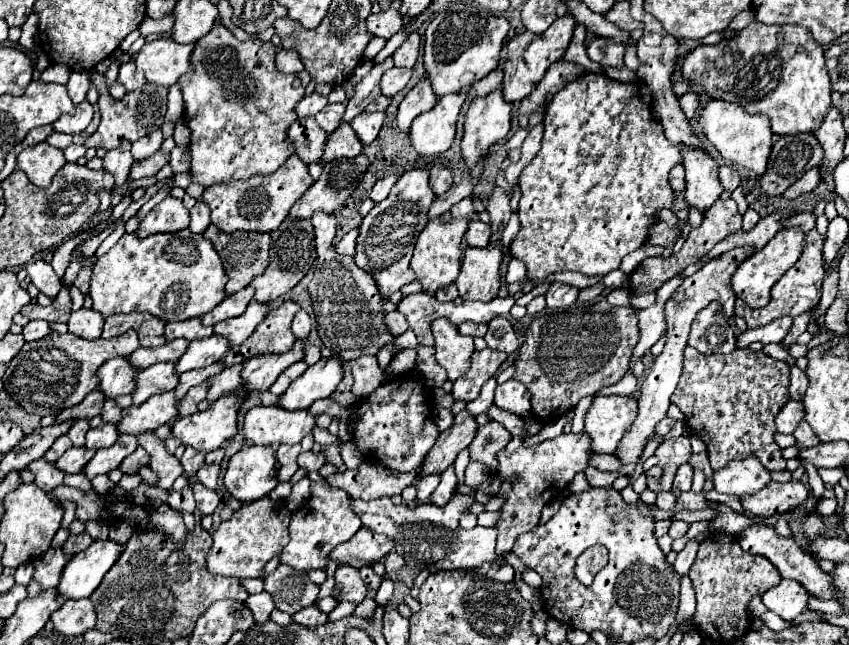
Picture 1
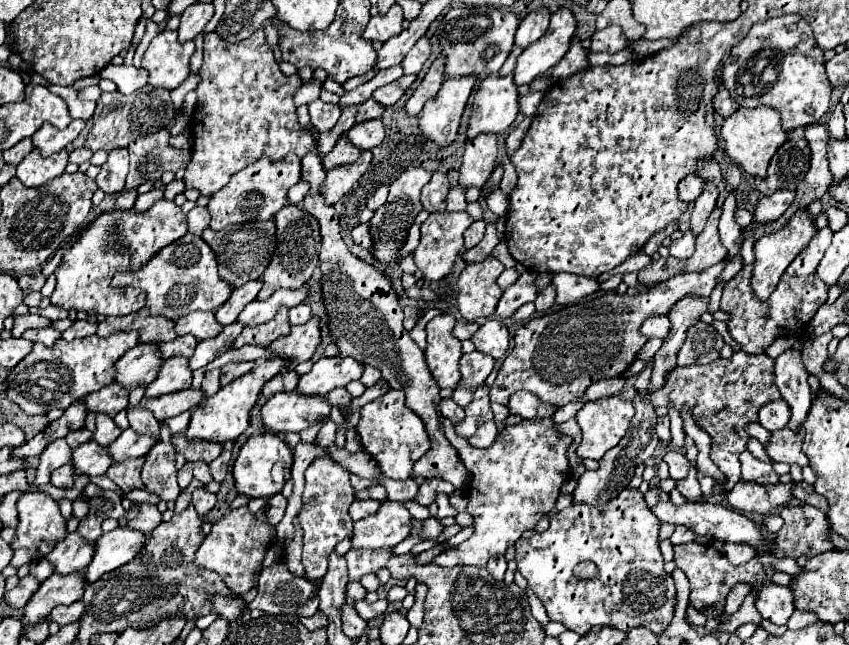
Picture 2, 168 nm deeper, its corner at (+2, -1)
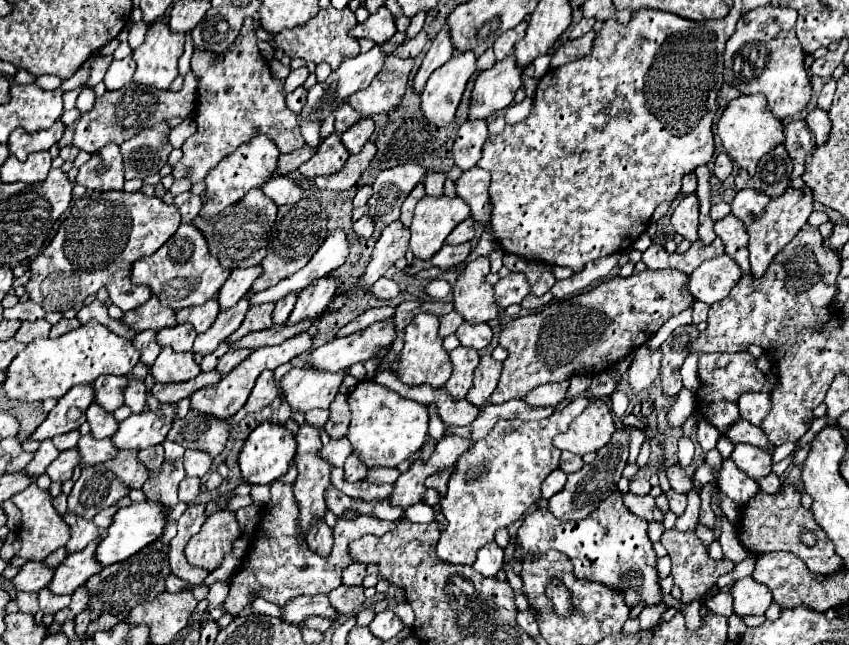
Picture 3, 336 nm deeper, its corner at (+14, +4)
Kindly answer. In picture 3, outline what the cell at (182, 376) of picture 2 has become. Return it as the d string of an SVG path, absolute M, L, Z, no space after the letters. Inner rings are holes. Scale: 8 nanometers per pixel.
M162 348L160 356L152 366L156 382L186 382L200 374L200 364L196 364L192 352L174 352L172 348Z

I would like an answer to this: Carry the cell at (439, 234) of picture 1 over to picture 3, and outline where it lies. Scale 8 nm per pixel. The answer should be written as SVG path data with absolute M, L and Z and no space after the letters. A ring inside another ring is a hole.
M424 196L414 210L410 250L416 258L430 260L442 248L446 236L468 216L468 204L462 198Z

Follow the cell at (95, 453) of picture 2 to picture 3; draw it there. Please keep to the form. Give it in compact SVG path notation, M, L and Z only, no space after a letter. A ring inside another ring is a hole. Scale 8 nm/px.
M90 434L82 436L78 442L78 450L82 454L82 464L102 464L110 458L114 458L118 454L118 448L114 446L114 442L110 438L98 440Z

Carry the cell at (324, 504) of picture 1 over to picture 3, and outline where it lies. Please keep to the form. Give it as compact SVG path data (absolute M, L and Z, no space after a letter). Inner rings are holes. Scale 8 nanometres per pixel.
M304 422L296 434L296 442L298 442L298 450L296 450L296 456L294 456L294 462L298 464L298 478L294 482L294 496L298 500L298 508L300 508L300 518L298 518L298 524L300 524L300 530L302 530L302 536L308 534L310 530L310 522L314 518L324 518L326 514L326 502L324 502L324 490L326 486L330 486L330 464L324 462L318 452L322 448L322 442L320 442L320 428L316 426L310 426L308 422Z

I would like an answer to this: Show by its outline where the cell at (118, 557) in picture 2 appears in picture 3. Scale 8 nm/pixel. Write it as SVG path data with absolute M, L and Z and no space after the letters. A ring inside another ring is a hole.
M138 502L132 504L128 508L120 508L118 514L114 516L112 526L106 530L104 540L100 542L98 550L96 550L96 558L102 566L110 566L116 562L122 562L130 556L134 556L136 552L140 552L146 544L152 544L154 540L158 540L164 534L164 526L166 526L166 510L162 504L158 502Z

